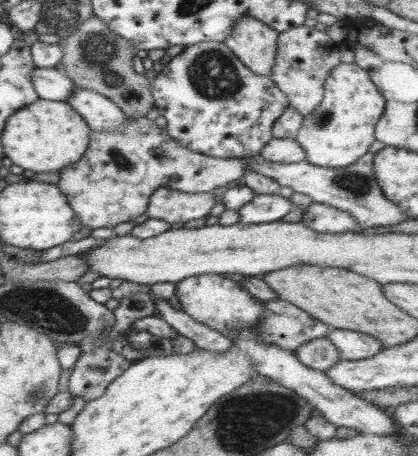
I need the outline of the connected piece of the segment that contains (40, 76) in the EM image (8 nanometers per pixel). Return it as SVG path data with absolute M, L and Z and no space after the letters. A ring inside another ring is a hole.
M61 67L37 68L31 72L31 82L39 99L66 102L78 88Z

